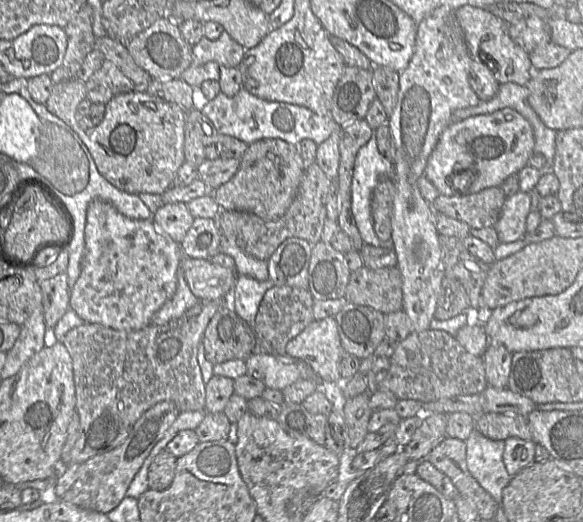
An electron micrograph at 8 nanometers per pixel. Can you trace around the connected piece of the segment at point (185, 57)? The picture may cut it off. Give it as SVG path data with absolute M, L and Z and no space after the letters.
M168 16L157 20L149 28L129 40L126 46L135 62L153 79L179 79L193 60L192 46L183 38L178 24Z

